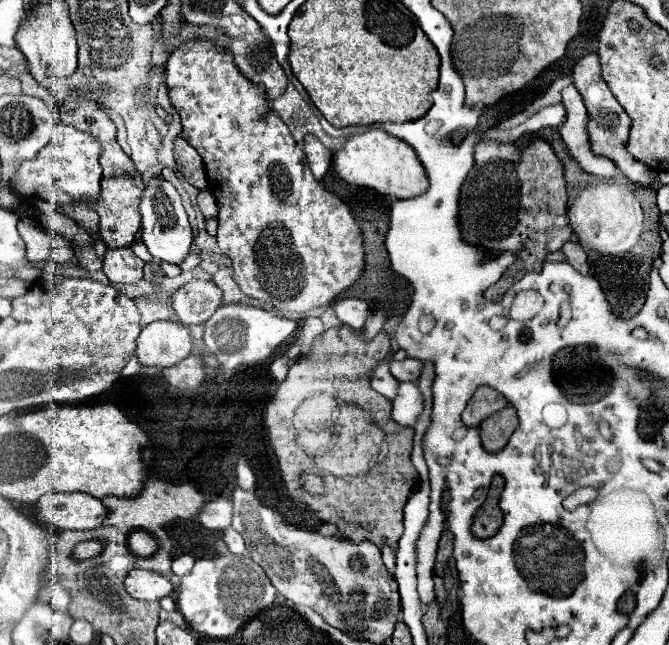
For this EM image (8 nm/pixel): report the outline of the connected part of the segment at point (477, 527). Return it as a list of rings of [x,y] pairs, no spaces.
[[[495,476],[489,488],[489,496],[483,502],[483,506],[477,510],[473,520],[473,534],[477,538],[491,538],[497,534],[499,526],[503,524],[503,512],[499,508],[499,496],[503,492],[505,480],[503,476]]]

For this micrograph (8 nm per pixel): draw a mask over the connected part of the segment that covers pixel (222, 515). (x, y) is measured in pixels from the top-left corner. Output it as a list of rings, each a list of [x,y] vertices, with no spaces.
[[[217,498],[213,502],[207,502],[201,508],[201,514],[197,516],[197,520],[209,530],[227,530],[231,526],[231,516],[233,516],[231,500]]]

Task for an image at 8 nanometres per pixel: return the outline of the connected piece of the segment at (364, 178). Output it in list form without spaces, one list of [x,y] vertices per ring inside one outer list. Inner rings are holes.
[[[371,128],[365,134],[351,136],[345,146],[333,154],[333,166],[345,182],[373,188],[385,196],[411,198],[421,196],[427,190],[427,174],[423,172],[423,164],[419,164],[419,158],[415,158],[415,150],[411,148],[411,144],[383,132],[381,128]]]

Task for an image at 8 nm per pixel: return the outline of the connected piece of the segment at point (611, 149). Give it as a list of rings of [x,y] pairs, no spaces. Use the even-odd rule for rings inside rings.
[[[587,54],[583,56],[575,68],[573,68],[573,84],[579,90],[579,94],[583,96],[583,102],[587,106],[589,112],[589,140],[591,140],[591,148],[595,150],[595,154],[607,156],[611,158],[617,168],[637,186],[647,186],[651,182],[651,174],[649,168],[645,164],[641,164],[639,160],[635,160],[627,150],[625,150],[625,142],[629,138],[629,116],[623,112],[623,108],[619,106],[619,102],[615,100],[615,96],[611,94],[611,90],[607,88],[603,76],[601,76],[601,68],[599,68],[599,58],[597,54]]]

